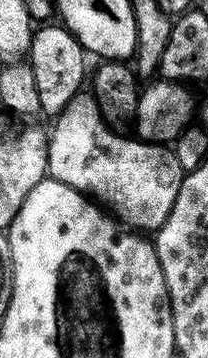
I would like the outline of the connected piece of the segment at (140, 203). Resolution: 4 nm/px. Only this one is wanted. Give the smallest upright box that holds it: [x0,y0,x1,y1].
[47,89,182,233]

